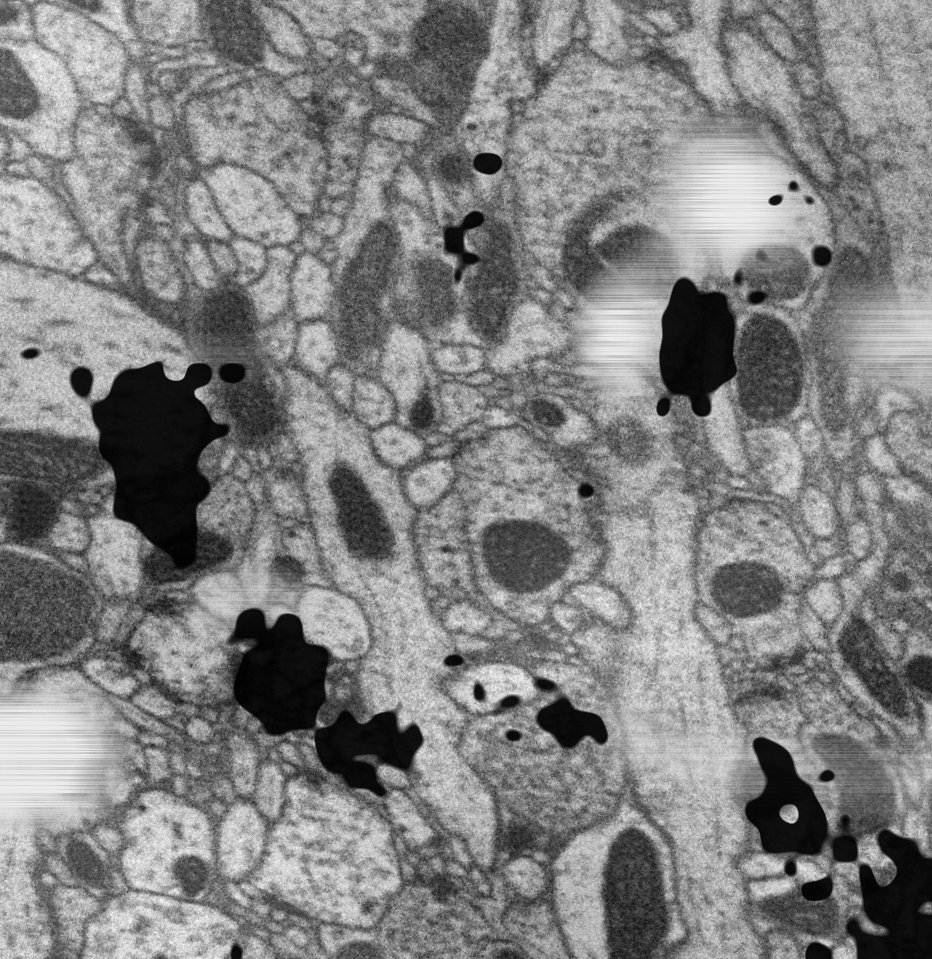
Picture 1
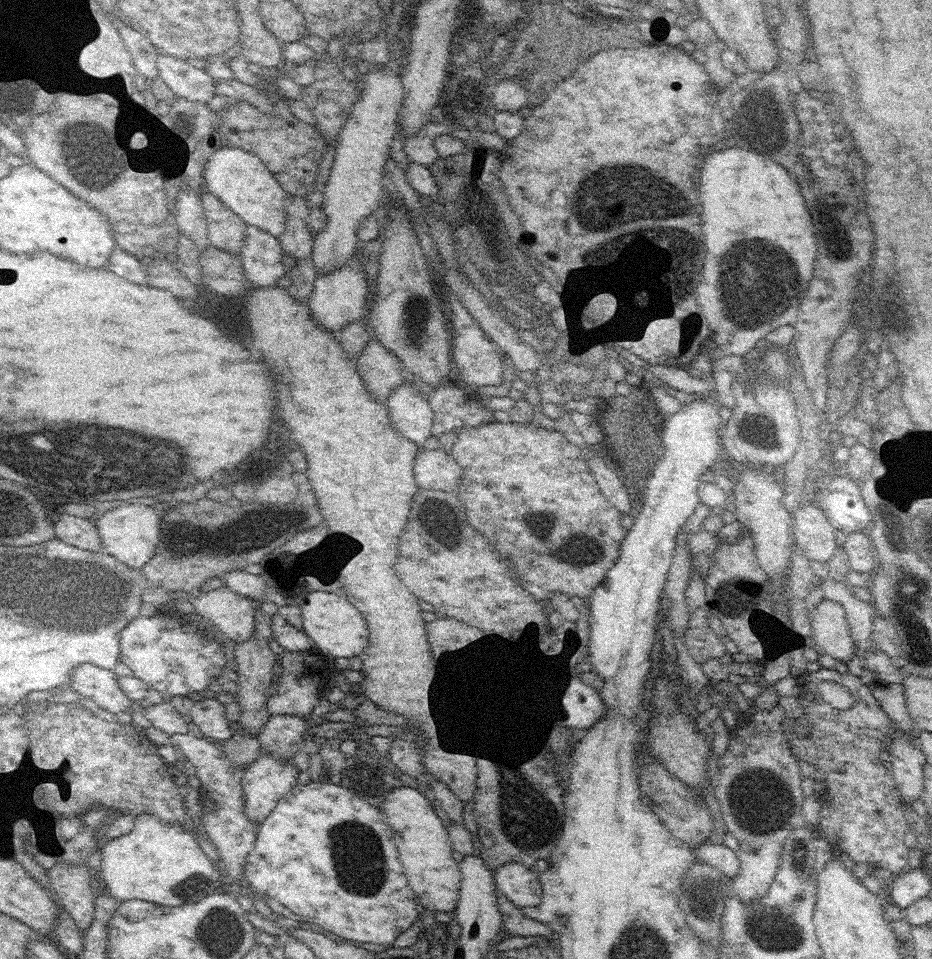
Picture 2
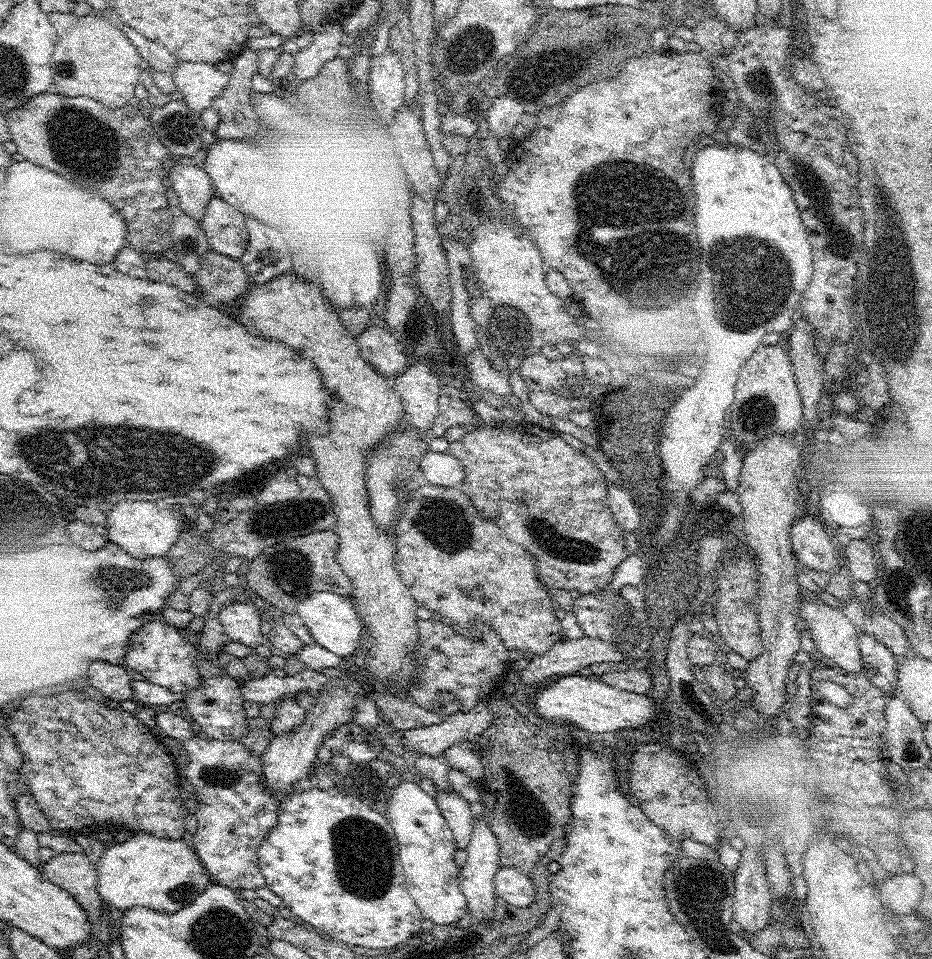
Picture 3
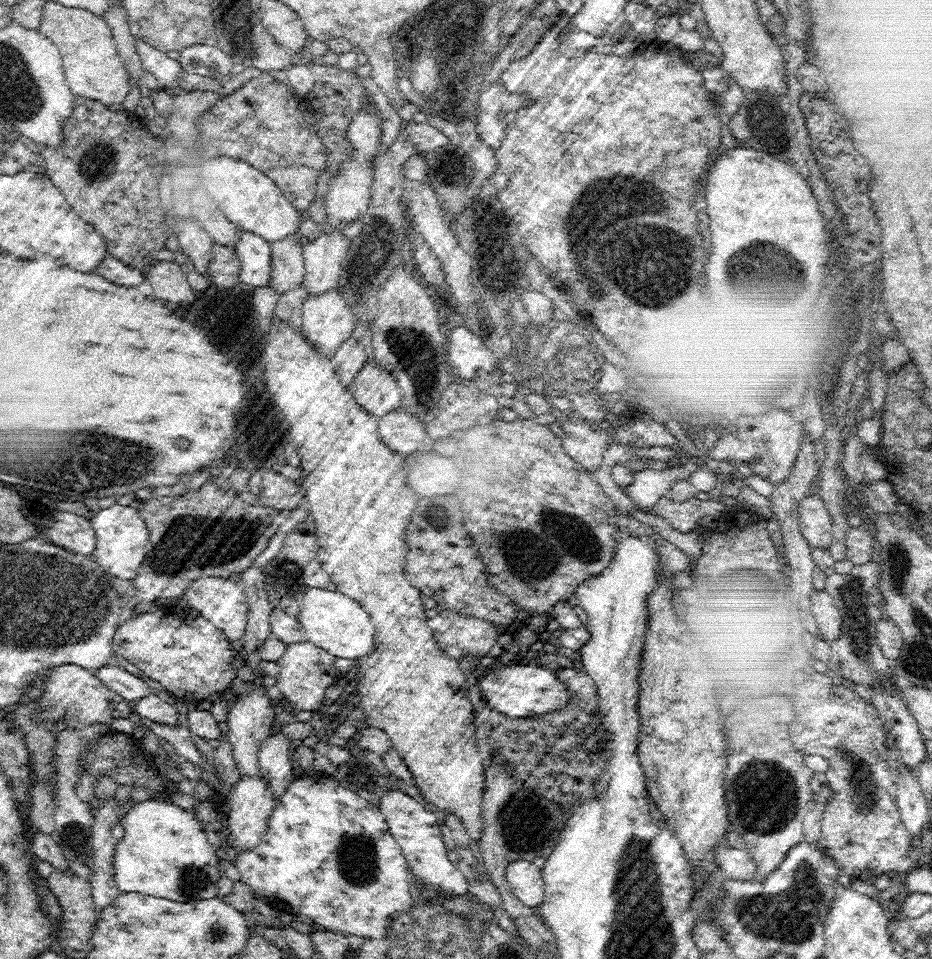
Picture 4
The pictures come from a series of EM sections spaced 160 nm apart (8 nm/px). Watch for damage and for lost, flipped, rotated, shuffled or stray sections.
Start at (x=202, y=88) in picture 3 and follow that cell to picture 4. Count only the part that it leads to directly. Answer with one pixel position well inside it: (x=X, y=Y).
(x=158, y=63)

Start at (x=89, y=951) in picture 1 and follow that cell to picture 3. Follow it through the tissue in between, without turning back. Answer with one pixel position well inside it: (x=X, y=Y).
(x=212, y=939)

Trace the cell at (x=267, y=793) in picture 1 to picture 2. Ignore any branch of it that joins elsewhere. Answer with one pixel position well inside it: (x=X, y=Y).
(x=280, y=740)

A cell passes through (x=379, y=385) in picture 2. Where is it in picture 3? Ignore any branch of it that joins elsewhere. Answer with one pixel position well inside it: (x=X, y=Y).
(x=377, y=345)

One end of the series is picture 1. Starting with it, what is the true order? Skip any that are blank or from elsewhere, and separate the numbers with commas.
1, 4, 2, 3

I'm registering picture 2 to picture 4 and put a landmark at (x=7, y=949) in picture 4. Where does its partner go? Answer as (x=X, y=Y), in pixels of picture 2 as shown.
(x=7, y=949)

